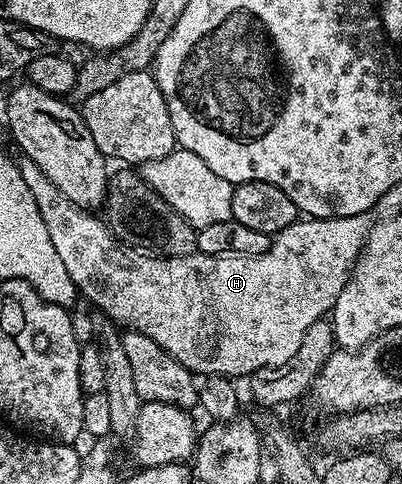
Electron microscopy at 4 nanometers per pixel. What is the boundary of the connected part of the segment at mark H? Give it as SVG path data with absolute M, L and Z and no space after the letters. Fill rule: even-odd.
M20 155L17 163L25 186L33 193L33 202L37 202L37 210L41 210L53 250L57 250L61 262L65 262L65 270L69 270L69 278L73 278L78 295L96 304L98 311L116 325L153 338L157 346L177 358L177 362L193 374L203 372L247 378L265 366L289 362L289 358L297 354L305 330L309 330L313 322L324 319L335 307L367 240L369 220L366 215L338 216L328 220L300 218L285 230L276 232L269 250L256 256L208 254L198 250L192 256L161 256L118 240L107 229L106 223L95 217L94 211L69 202L69 198L45 178L29 157Z

